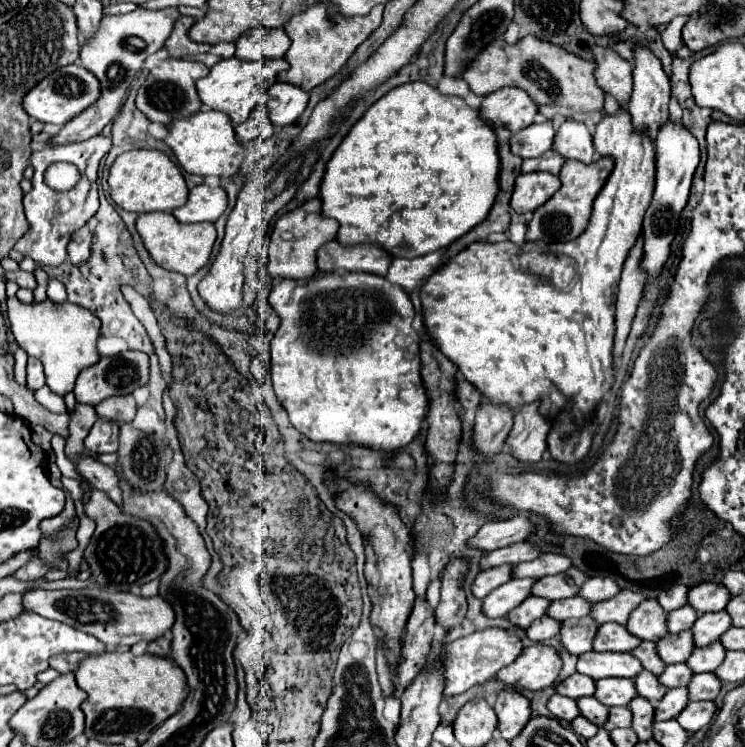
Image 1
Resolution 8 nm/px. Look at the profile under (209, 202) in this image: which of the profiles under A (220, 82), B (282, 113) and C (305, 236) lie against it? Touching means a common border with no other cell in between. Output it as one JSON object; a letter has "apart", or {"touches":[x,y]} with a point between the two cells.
{"A":"apart","B":"apart","C":"apart"}

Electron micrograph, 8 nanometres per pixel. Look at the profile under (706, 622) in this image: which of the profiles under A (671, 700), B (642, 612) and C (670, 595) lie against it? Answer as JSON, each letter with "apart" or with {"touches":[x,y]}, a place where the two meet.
{"A":"apart","B":"apart","C":"apart"}

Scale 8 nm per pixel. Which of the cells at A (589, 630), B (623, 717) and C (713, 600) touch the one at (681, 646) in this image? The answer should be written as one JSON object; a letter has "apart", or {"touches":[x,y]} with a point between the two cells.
{"A":"apart","B":"apart","C":"apart"}

